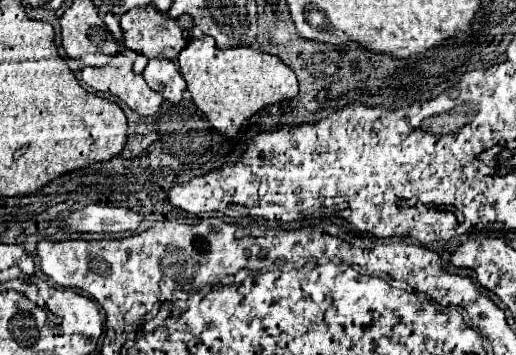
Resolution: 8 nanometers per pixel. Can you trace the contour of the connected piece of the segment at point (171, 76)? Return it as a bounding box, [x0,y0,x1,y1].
[144,61,186,103]

